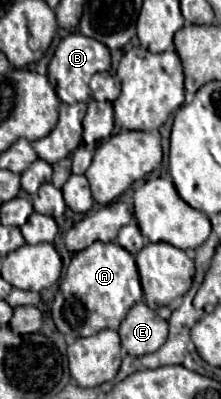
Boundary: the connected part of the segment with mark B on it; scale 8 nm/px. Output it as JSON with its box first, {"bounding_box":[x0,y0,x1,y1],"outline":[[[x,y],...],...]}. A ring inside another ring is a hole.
{"bounding_box":[48,33,112,105],"outline":[[[70,33],[58,43],[58,47],[54,51],[54,57],[48,65],[48,79],[50,79],[52,87],[56,89],[56,95],[64,103],[72,105],[72,103],[78,103],[78,101],[88,101],[90,93],[92,93],[90,87],[88,87],[90,77],[98,71],[108,71],[110,63],[112,63],[110,51],[104,43],[90,39],[90,37],[84,37],[82,33]]]}

